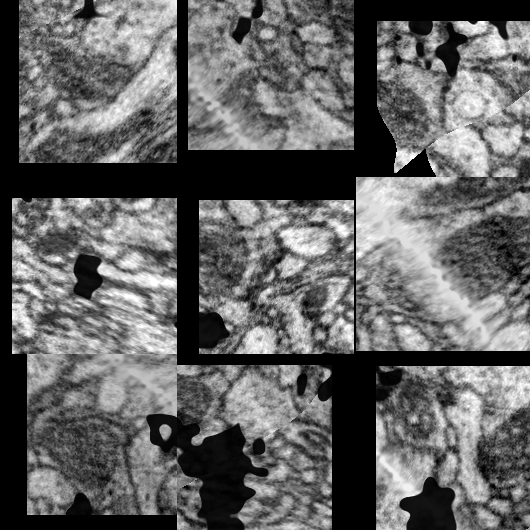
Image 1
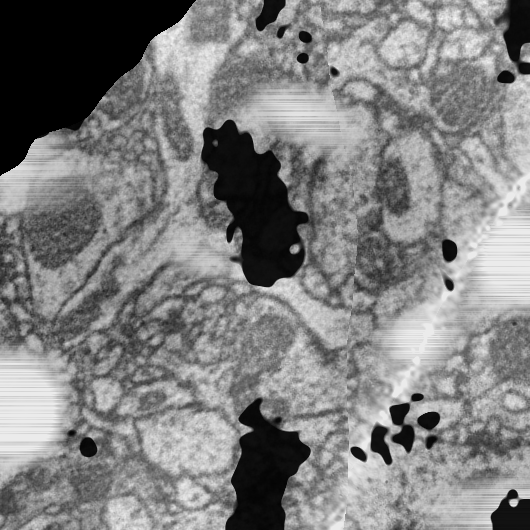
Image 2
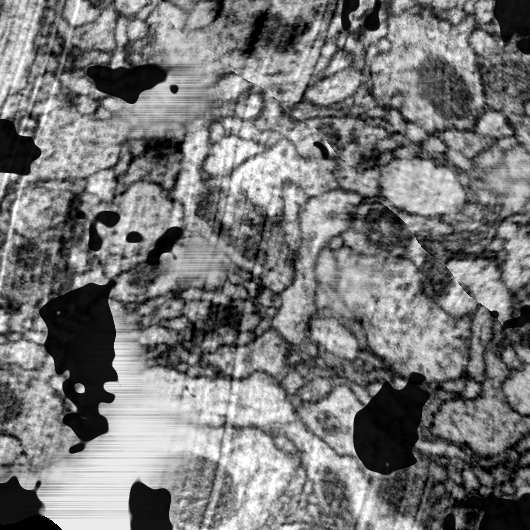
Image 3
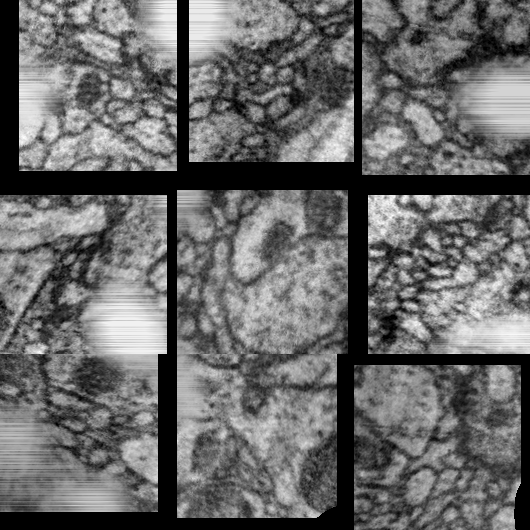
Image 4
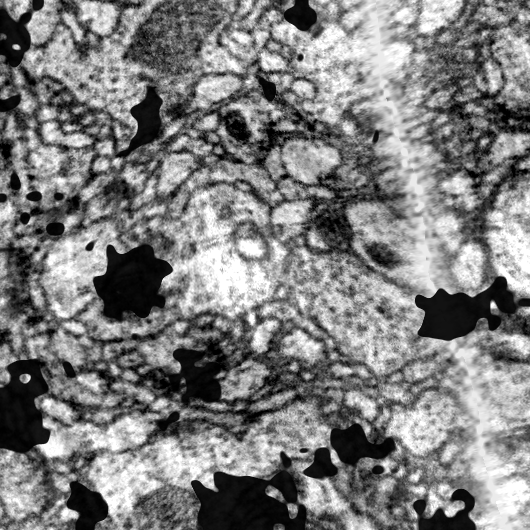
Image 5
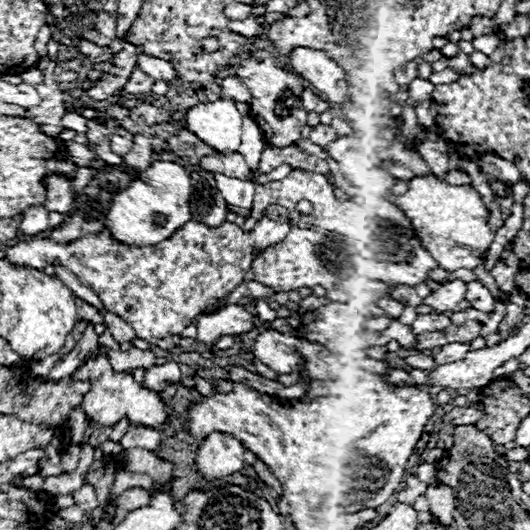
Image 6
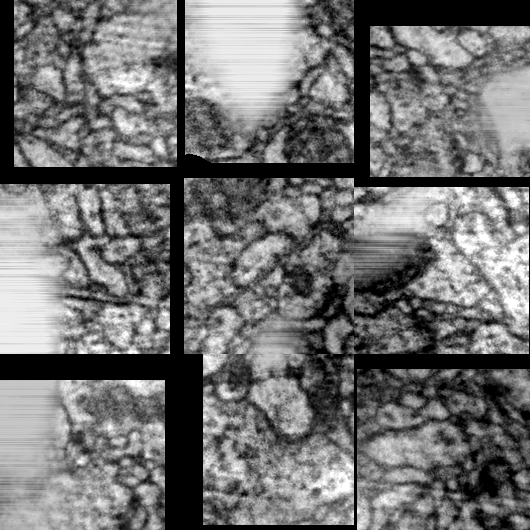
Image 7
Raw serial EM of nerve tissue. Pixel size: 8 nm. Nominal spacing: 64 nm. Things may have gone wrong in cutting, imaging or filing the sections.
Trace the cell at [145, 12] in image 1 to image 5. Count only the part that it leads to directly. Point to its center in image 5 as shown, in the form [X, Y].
[197, 470]

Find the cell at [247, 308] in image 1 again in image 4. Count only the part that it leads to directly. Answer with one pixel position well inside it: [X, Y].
[17, 366]

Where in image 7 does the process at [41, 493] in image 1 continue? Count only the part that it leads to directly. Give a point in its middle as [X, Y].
[226, 455]

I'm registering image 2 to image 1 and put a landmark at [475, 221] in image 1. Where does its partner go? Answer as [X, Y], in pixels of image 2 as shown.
[97, 241]

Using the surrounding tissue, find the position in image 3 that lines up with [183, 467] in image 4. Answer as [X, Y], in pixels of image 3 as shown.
[358, 515]

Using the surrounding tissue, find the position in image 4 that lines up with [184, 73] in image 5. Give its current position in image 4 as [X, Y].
[138, 33]

